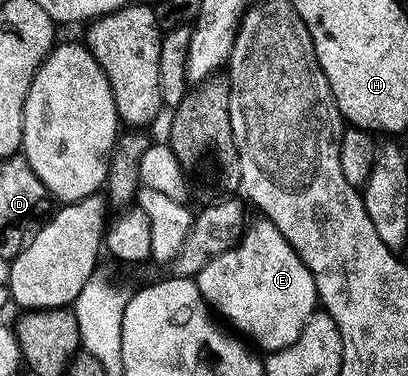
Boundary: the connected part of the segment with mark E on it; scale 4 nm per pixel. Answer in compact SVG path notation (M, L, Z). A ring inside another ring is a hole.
M259 221L253 226L251 223L245 229L243 237L236 246L209 258L207 264L195 276L194 281L198 292L204 297L204 301L217 315L220 313L229 322L227 325L233 331L241 330L241 332L236 332L243 335L249 343L252 341L253 347L261 346L261 348L256 347L261 351L275 352L282 348L290 348L290 344L294 344L294 340L298 340L298 336L302 336L310 316L317 313L318 299L314 276L310 272L310 268L306 268L306 264L298 256L298 252L282 236L282 232L278 232L278 228L274 228L272 222Z

